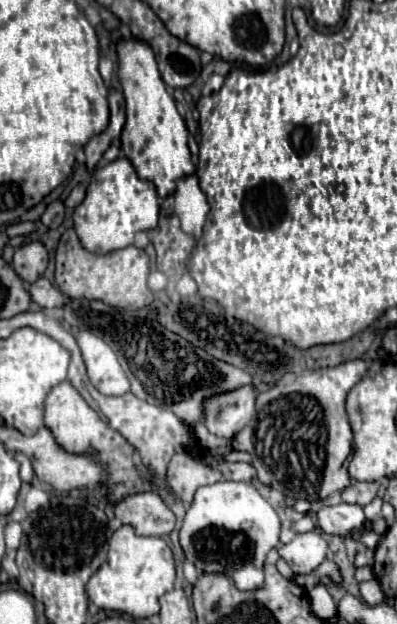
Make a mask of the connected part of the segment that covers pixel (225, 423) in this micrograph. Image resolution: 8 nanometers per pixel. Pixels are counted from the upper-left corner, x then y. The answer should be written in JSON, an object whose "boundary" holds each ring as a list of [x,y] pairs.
{"boundary":[[[255,386],[221,392],[203,402],[205,426],[211,434],[233,438],[255,412]]]}

